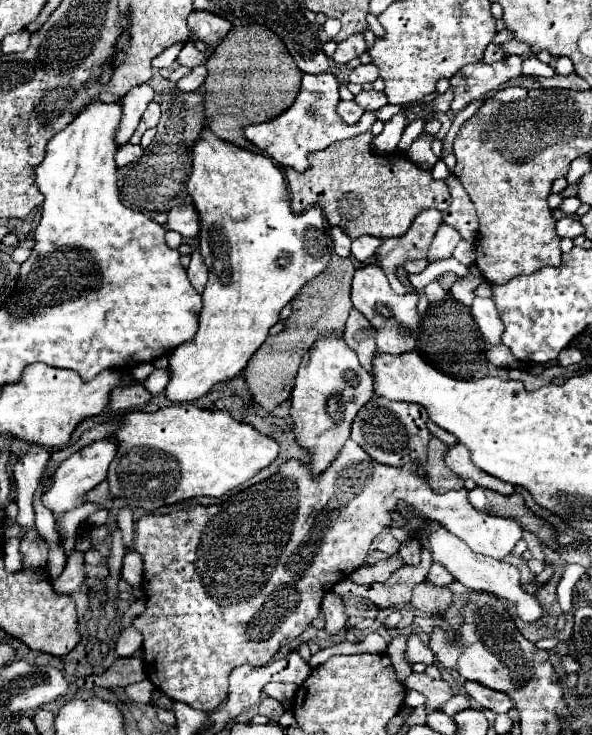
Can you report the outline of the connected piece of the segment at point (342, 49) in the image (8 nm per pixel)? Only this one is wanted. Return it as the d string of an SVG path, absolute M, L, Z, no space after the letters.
M354 34L342 42L338 42L338 48L334 52L334 62L336 64L346 64L348 60L356 58L358 54L362 54L366 50L366 40L364 40L364 34Z

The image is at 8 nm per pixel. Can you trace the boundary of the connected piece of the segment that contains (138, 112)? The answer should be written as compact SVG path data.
M138 84L124 96L124 118L120 122L120 130L116 136L116 142L120 146L130 140L132 130L138 126L138 120L142 118L148 102L152 100L154 100L154 90L148 84Z

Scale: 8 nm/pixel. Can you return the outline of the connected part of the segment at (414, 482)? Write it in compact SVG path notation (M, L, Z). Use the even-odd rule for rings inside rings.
M346 440L336 458L318 476L310 474L310 464L290 458L280 464L278 474L270 480L254 484L222 504L196 504L168 514L142 516L136 522L134 550L144 560L142 588L146 592L146 610L132 620L132 626L144 636L142 656L146 676L162 694L176 702L202 712L216 710L228 696L228 676L236 666L266 666L282 646L300 636L318 616L324 594L366 562L372 540L390 524L398 500L442 522L446 530L464 540L474 552L498 560L506 558L522 538L522 528L516 520L478 512L468 502L466 488L438 494L420 480L414 464L402 470L378 464L354 440ZM258 496L268 498L268 508L262 514L252 504ZM236 498L238 510L246 504L246 510L240 510L238 516L234 508ZM282 498L288 498L290 506L288 502L282 504Z

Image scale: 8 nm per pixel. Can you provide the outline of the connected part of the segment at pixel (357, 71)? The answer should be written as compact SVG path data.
M360 64L356 66L350 76L348 82L358 82L358 84L366 84L366 82L374 82L378 78L378 70L374 68L374 64Z

